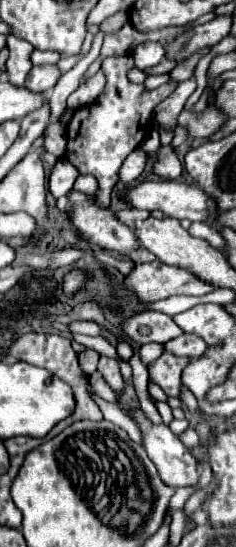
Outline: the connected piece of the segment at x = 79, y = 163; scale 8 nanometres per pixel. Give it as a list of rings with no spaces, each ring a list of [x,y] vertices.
[[[130,56],[106,58],[102,64],[102,70],[106,72],[106,80],[108,80],[104,86],[104,96],[90,106],[78,108],[68,124],[66,158],[82,174],[92,174],[98,178],[100,190],[96,192],[96,198],[98,202],[102,202],[102,206],[110,204],[110,192],[118,182],[118,170],[122,162],[148,136],[152,128],[154,106],[160,104],[164,98],[168,98],[170,92],[176,88],[174,82],[166,82],[160,88],[148,92],[144,84],[132,84],[128,80],[126,74],[132,66],[134,66],[134,60]]]

